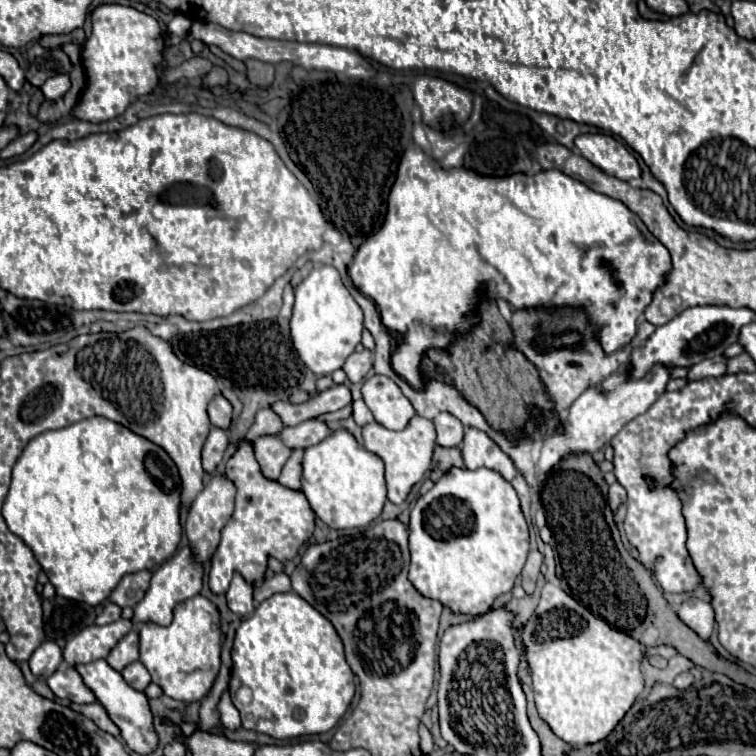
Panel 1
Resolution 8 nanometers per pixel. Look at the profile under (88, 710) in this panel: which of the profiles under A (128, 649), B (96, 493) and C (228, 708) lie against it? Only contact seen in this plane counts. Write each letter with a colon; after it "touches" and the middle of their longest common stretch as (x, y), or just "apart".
A: apart
B: apart
C: apart

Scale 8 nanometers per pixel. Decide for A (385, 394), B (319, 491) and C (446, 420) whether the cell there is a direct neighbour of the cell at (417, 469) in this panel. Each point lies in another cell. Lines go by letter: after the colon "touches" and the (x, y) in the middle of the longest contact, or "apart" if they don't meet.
A: touches (392, 429)
B: touches (383, 466)
C: touches (434, 429)

